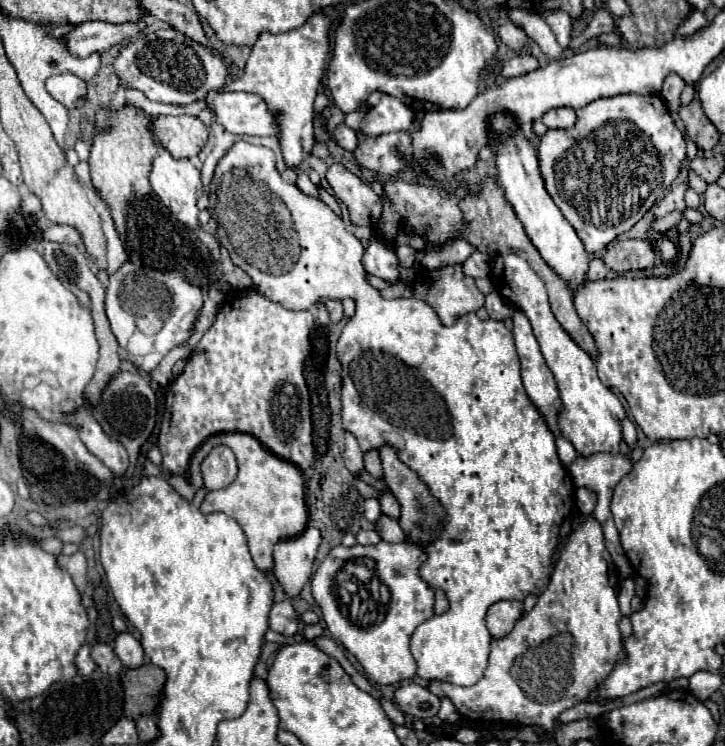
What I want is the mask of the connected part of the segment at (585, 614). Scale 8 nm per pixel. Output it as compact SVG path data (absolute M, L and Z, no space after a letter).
M580 514L580 516L578 516L578 524L572 528L566 546L564 546L562 552L560 552L560 558L558 558L558 562L556 562L556 566L554 566L550 584L548 584L548 588L542 592L542 596L538 598L538 602L536 602L536 606L532 608L532 612L526 614L526 616L522 616L522 618L516 622L516 626L512 628L510 634L506 634L506 636L500 638L500 640L492 640L492 646L490 646L490 660L488 660L488 668L486 668L484 676L482 676L474 686L470 686L470 688L458 688L458 686L452 686L452 684L448 684L448 682L430 682L430 684L428 684L428 690L432 690L432 694L436 694L438 698L442 698L442 696L450 698L452 704L456 706L456 710L458 710L462 716L470 718L470 720L484 720L484 722L502 720L502 722L512 722L512 724L536 726L536 728L540 728L540 730L554 730L554 728L558 726L558 722L556 722L558 714L564 712L564 710L568 710L568 708L572 708L572 706L576 706L576 700L578 700L578 702L584 702L584 700L588 698L590 690L596 688L596 686L610 674L612 666L624 656L624 652L622 652L622 640L620 640L620 630L618 630L618 622L620 622L622 614L620 614L616 590L612 588L610 582L618 582L618 572L616 572L616 566L614 566L614 562L612 562L612 558L610 558L610 554L608 554L608 550L606 550L606 546L604 546L602 528L600 528L600 524L598 524L598 520L596 520L594 516L590 516L590 514L588 514L588 516L586 516L586 514Z

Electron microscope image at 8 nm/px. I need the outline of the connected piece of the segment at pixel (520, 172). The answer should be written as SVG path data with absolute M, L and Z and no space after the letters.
M496 112L488 116L488 146L496 156L498 180L504 188L508 204L514 208L518 220L522 222L528 238L546 260L546 264L568 282L572 290L586 280L588 272L588 254L582 240L574 232L572 224L564 218L560 208L554 204L550 194L544 188L544 178L540 174L540 160L536 146L526 138L522 128L516 124L516 118L510 112Z

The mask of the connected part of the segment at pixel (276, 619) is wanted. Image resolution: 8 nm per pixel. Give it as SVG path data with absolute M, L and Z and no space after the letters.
M288 600L276 602L270 610L270 630L284 634L284 636L294 636L298 632L298 614L294 612L292 604Z

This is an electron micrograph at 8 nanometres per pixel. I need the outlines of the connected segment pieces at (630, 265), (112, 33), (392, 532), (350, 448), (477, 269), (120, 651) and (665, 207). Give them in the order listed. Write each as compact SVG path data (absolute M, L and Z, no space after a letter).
M618 240L602 254L602 262L614 272L648 270L654 266L654 248L648 240Z
M140 18L136 22L110 24L110 22L84 22L76 26L68 36L68 46L72 46L72 54L92 54L92 50L106 52L112 46L120 44L124 38L134 38L136 34L146 30L146 20Z
M382 516L382 520L376 524L376 532L382 536L386 542L404 542L406 536L402 534L402 528L396 520Z
M346 432L344 438L346 438L344 462L346 462L348 470L350 470L354 476L358 476L358 472L364 468L364 462L362 462L362 450L360 450L360 446L358 446L358 442L356 442L356 438L354 438L352 432Z
M474 252L464 264L464 274L472 276L472 278L488 278L490 276L490 270L492 270L492 258L484 252Z
M118 634L114 640L114 650L118 658L122 660L124 668L140 668L146 662L142 644L132 634Z
M686 180L684 184L672 186L670 192L668 192L662 200L658 200L656 206L652 208L654 218L662 218L662 216L666 216L666 214L672 212L672 210L682 210L682 208L686 208L686 204L684 204L684 192L686 192L686 190L688 190L688 180Z

